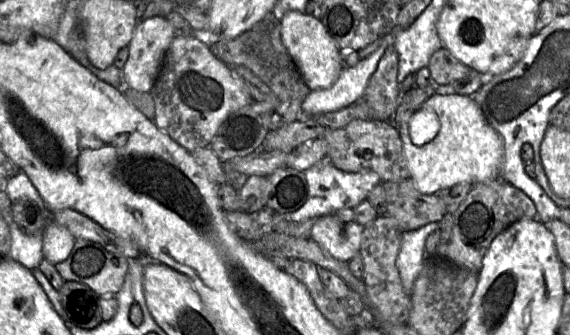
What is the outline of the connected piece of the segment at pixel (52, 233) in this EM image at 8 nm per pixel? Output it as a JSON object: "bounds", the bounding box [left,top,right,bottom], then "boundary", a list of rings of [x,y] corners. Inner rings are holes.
{"bounds":[43,221,75,265],"boundary":[[[49,221],[43,233],[43,257],[54,265],[63,262],[69,256],[75,241],[67,228]]]}

